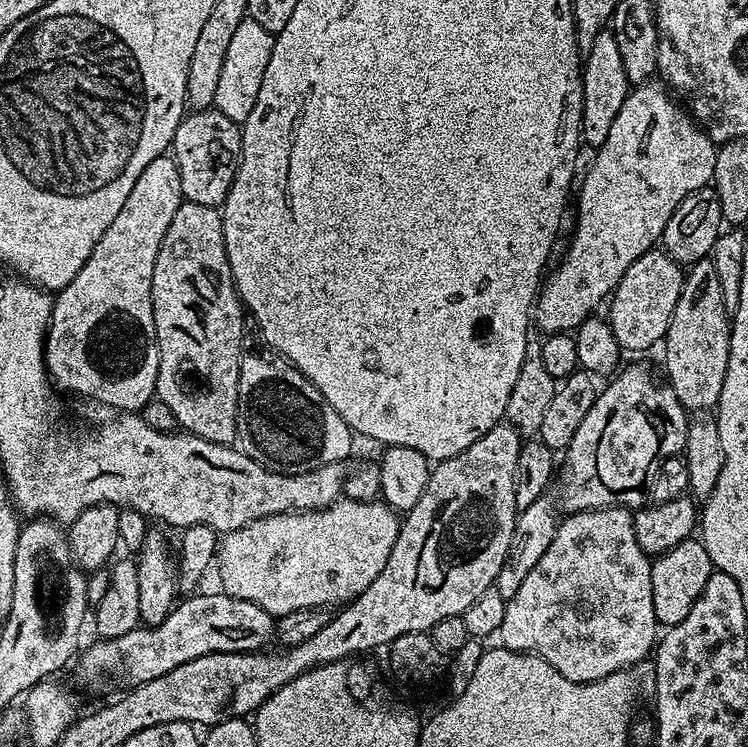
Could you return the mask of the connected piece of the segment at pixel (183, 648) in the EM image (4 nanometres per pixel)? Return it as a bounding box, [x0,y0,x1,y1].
[74,590,274,692]

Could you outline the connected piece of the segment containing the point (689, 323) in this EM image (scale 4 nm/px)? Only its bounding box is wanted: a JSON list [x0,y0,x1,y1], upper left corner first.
[664,258,732,414]

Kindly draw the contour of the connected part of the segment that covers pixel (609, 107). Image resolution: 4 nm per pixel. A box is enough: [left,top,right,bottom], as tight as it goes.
[580,30,630,150]

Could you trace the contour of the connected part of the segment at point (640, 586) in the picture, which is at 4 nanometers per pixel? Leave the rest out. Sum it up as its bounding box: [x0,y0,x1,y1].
[498,508,658,684]

